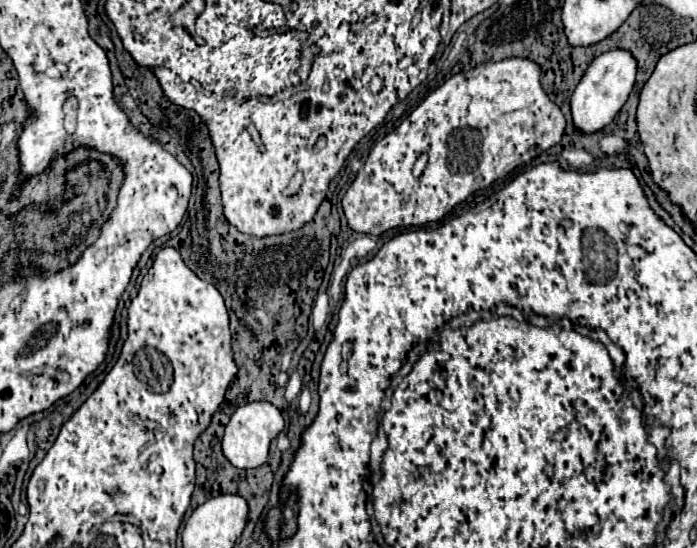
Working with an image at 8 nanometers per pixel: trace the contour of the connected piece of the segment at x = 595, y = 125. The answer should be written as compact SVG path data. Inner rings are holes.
M614 48L614 50L602 52L600 56L596 56L588 64L582 80L578 82L578 86L570 98L574 126L584 134L602 130L606 124L610 124L614 120L614 116L626 104L626 100L634 88L634 82L636 82L636 58L632 56L630 50Z

